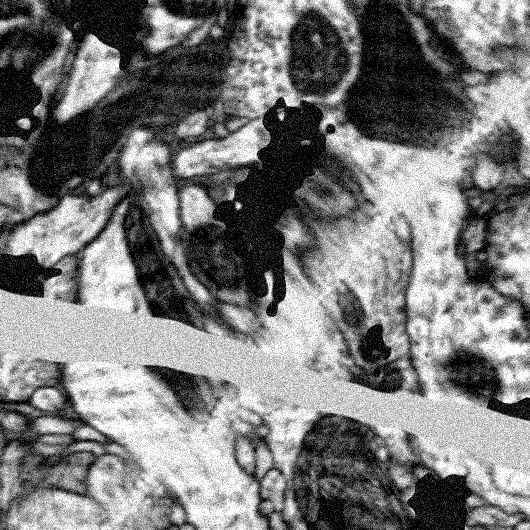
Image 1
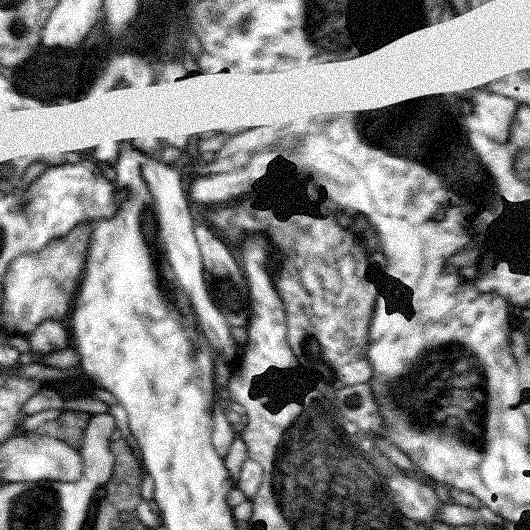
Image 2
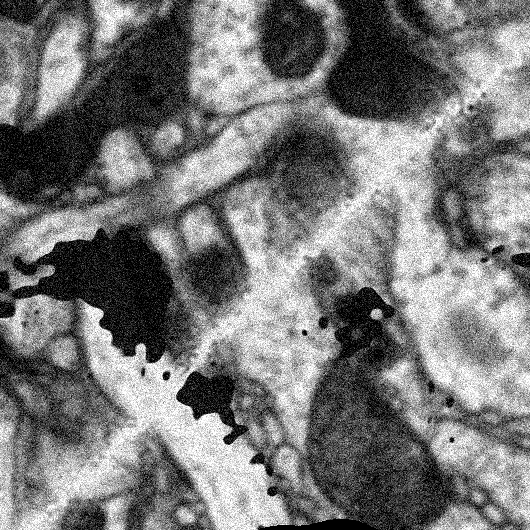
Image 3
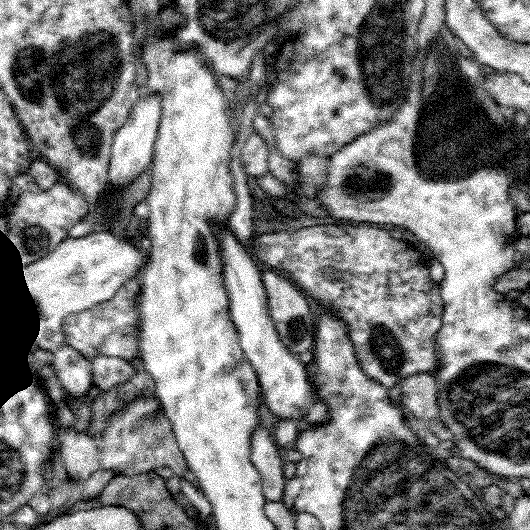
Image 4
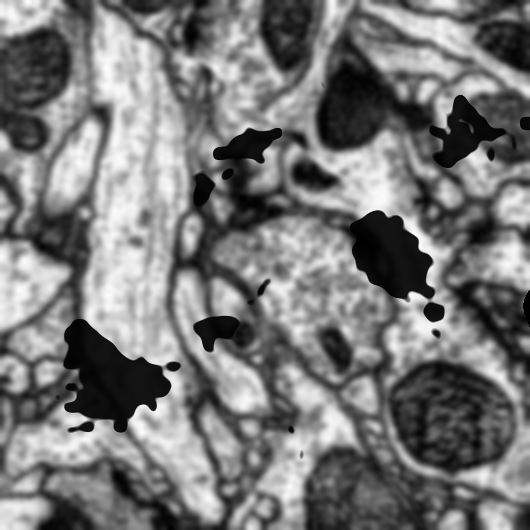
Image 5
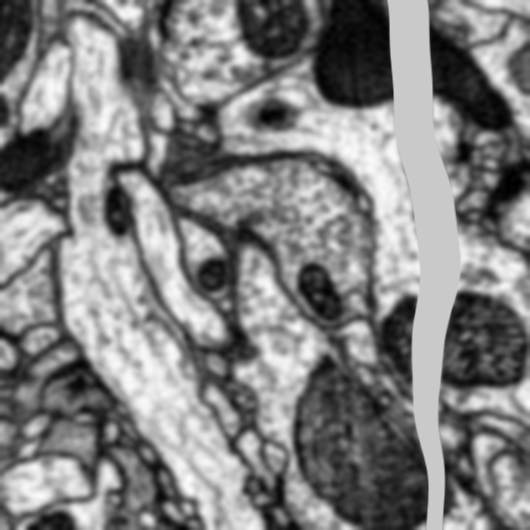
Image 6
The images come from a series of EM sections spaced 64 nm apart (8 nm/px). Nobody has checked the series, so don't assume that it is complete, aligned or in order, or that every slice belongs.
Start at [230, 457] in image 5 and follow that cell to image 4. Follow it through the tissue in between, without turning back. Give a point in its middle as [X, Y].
[265, 455]

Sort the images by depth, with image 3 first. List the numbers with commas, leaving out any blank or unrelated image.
3, 1, 2, 6, 4, 5

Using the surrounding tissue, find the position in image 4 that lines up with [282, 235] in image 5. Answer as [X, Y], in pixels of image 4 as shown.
[331, 242]

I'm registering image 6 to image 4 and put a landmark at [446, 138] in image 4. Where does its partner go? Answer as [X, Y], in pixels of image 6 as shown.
[348, 67]

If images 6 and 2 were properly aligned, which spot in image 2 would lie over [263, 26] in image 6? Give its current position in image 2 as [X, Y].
[326, 13]

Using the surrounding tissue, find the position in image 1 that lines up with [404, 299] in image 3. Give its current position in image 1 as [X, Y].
[418, 338]

